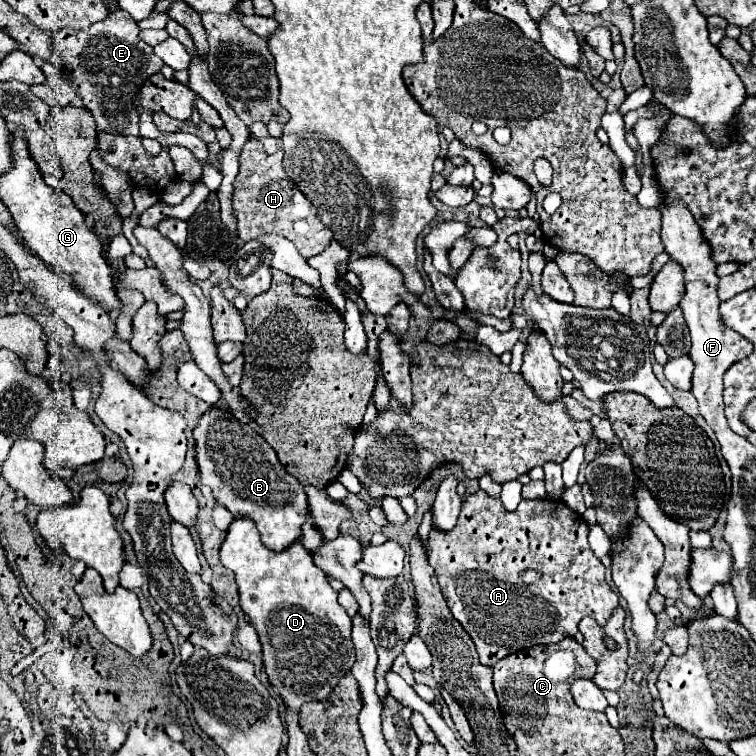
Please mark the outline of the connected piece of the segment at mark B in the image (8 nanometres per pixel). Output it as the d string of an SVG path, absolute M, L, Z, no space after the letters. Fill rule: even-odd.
M210 407L198 421L194 429L196 439L196 461L200 467L200 479L214 493L214 499L228 507L234 515L252 517L262 541L278 551L302 537L302 525L308 517L306 513L306 493L304 487L282 467L276 451L250 429L250 423L236 419L224 407Z

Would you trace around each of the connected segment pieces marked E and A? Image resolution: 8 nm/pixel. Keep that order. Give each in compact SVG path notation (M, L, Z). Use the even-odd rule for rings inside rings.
M110 11L102 23L90 25L84 31L62 29L54 37L54 53L62 59L64 77L80 95L84 107L92 113L98 131L118 135L138 135L140 113L136 97L142 85L160 69L164 61L158 59L148 43L138 39L138 23L128 11Z
M484 491L468 495L462 501L462 511L452 531L430 529L426 553L454 619L472 637L480 661L490 667L520 649L574 637L578 633L578 623L584 617L592 617L598 625L606 625L612 609L618 607L618 595L604 579L604 565L588 545L588 525L582 515L572 511L560 499L522 499L516 511L506 511L500 499L494 499ZM524 569L540 571L540 581L526 585L520 579Z

